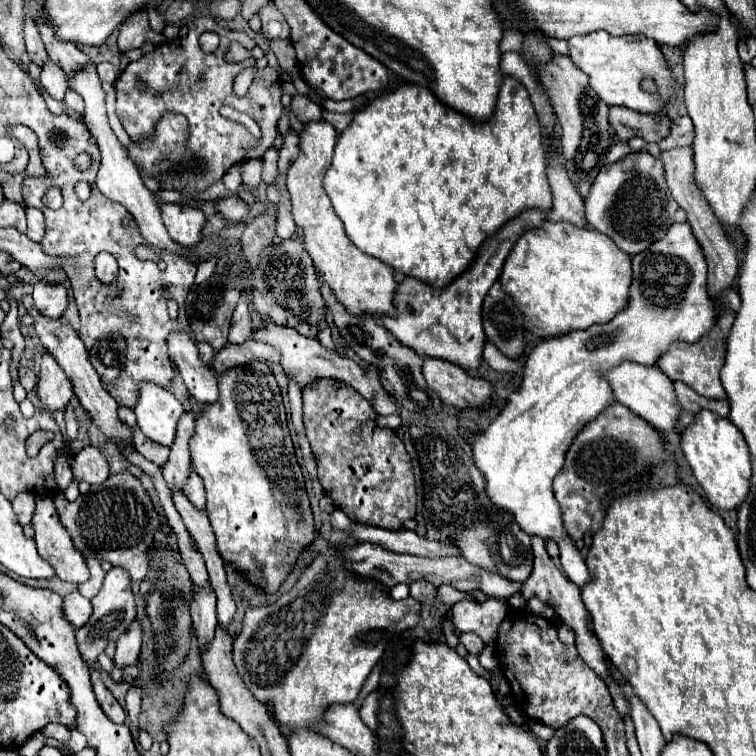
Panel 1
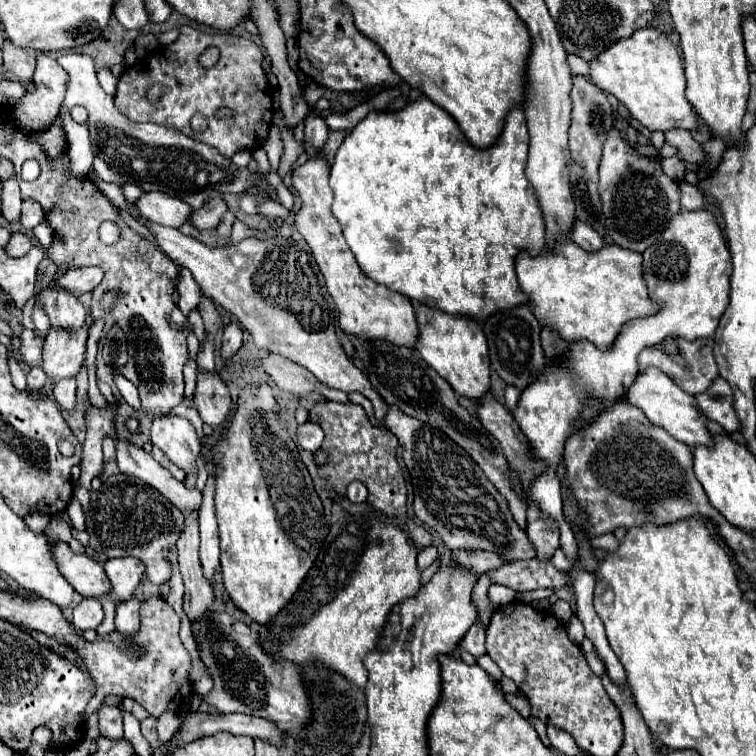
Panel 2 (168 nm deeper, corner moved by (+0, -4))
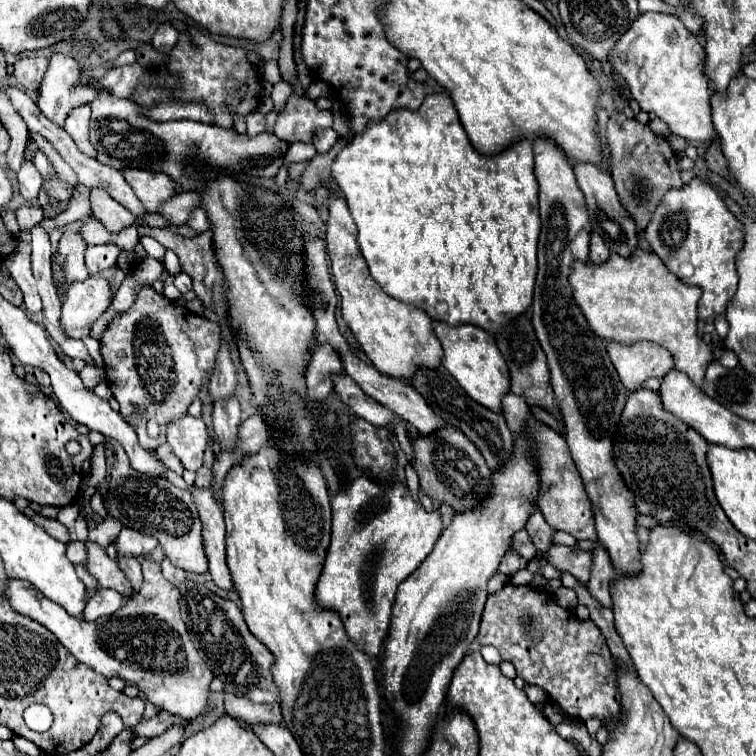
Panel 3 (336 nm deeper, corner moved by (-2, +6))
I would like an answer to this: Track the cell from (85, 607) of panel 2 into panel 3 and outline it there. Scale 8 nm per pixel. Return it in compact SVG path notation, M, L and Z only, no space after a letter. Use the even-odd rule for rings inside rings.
M102 588L98 590L86 604L84 610L84 618L86 620L96 620L100 616L110 616L114 614L120 606L124 604L124 596L120 596L116 590L110 588Z

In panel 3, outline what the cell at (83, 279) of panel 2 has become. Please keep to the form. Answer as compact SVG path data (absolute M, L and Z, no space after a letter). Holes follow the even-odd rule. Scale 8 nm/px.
M102 244L102 246L90 246L86 250L86 266L90 274L104 274L110 268L116 266L120 248L116 244Z

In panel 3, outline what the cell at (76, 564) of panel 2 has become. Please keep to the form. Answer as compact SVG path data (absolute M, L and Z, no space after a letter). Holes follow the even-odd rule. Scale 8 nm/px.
M86 542L88 548L88 572L98 580L100 586L104 588L112 588L116 592L120 592L124 598L130 598L134 588L130 584L130 580L124 576L124 572L116 566L116 560L108 558L108 554L92 542Z

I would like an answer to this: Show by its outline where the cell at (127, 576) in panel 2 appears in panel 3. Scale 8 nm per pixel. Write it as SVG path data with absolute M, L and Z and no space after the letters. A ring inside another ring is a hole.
M122 528L122 532L118 534L118 540L116 540L118 554L134 554L134 556L144 554L146 556L156 546L158 546L156 538L140 534L140 532L132 530L132 528Z

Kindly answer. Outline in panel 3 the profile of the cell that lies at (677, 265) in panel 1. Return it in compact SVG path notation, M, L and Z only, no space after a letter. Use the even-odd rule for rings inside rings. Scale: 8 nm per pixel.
M692 178L682 188L668 190L668 196L660 202L652 214L652 222L646 228L646 240L666 268L676 274L684 284L700 286L702 300L698 302L700 318L724 316L726 306L738 288L736 256L744 246L744 226L726 208L716 190L702 178Z

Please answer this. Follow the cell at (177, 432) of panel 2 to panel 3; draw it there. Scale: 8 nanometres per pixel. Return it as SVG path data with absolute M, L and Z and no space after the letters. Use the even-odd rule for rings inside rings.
M186 414L184 418L168 426L168 444L180 458L186 470L198 472L202 468L202 458L208 448L210 434L200 418Z

